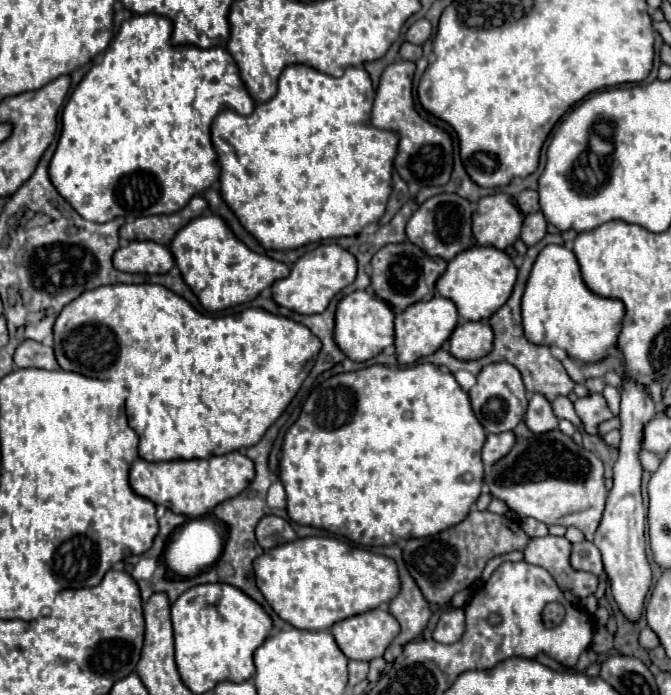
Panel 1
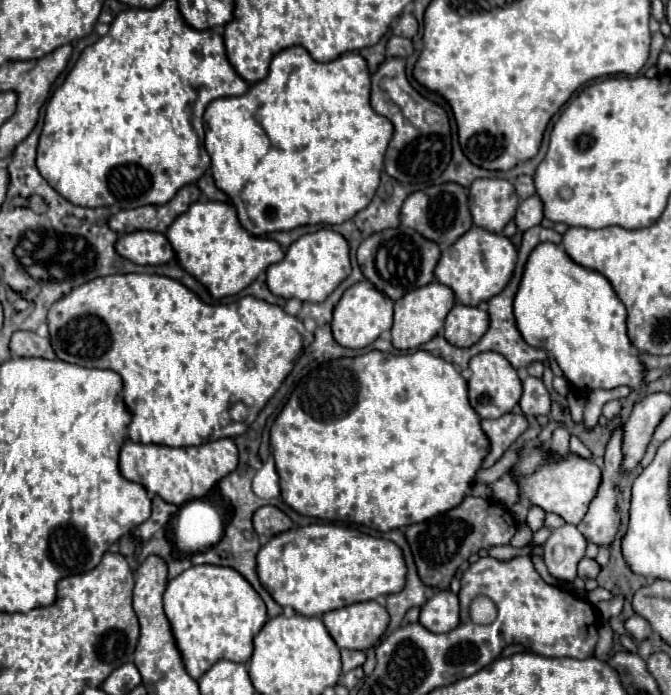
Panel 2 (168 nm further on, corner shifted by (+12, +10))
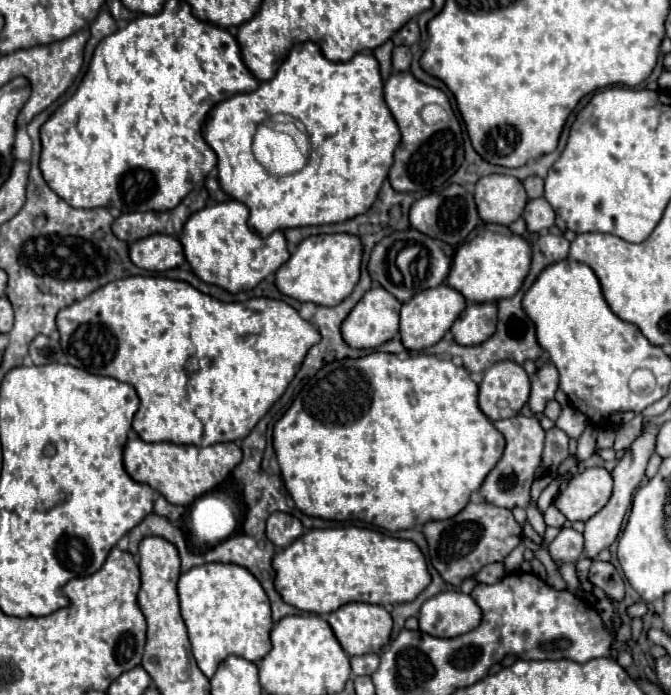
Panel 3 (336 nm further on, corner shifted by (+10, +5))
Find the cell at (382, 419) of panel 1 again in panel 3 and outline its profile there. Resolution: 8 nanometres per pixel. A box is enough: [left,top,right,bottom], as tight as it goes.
[274,353,504,531]

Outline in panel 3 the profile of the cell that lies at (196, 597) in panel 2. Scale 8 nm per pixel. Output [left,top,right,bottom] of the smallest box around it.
[178,563,270,679]

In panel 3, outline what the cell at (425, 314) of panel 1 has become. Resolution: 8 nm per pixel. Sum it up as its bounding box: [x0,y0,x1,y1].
[400,283,466,351]

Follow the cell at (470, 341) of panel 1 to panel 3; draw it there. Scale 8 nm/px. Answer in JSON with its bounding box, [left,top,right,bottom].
[452,303,496,347]

